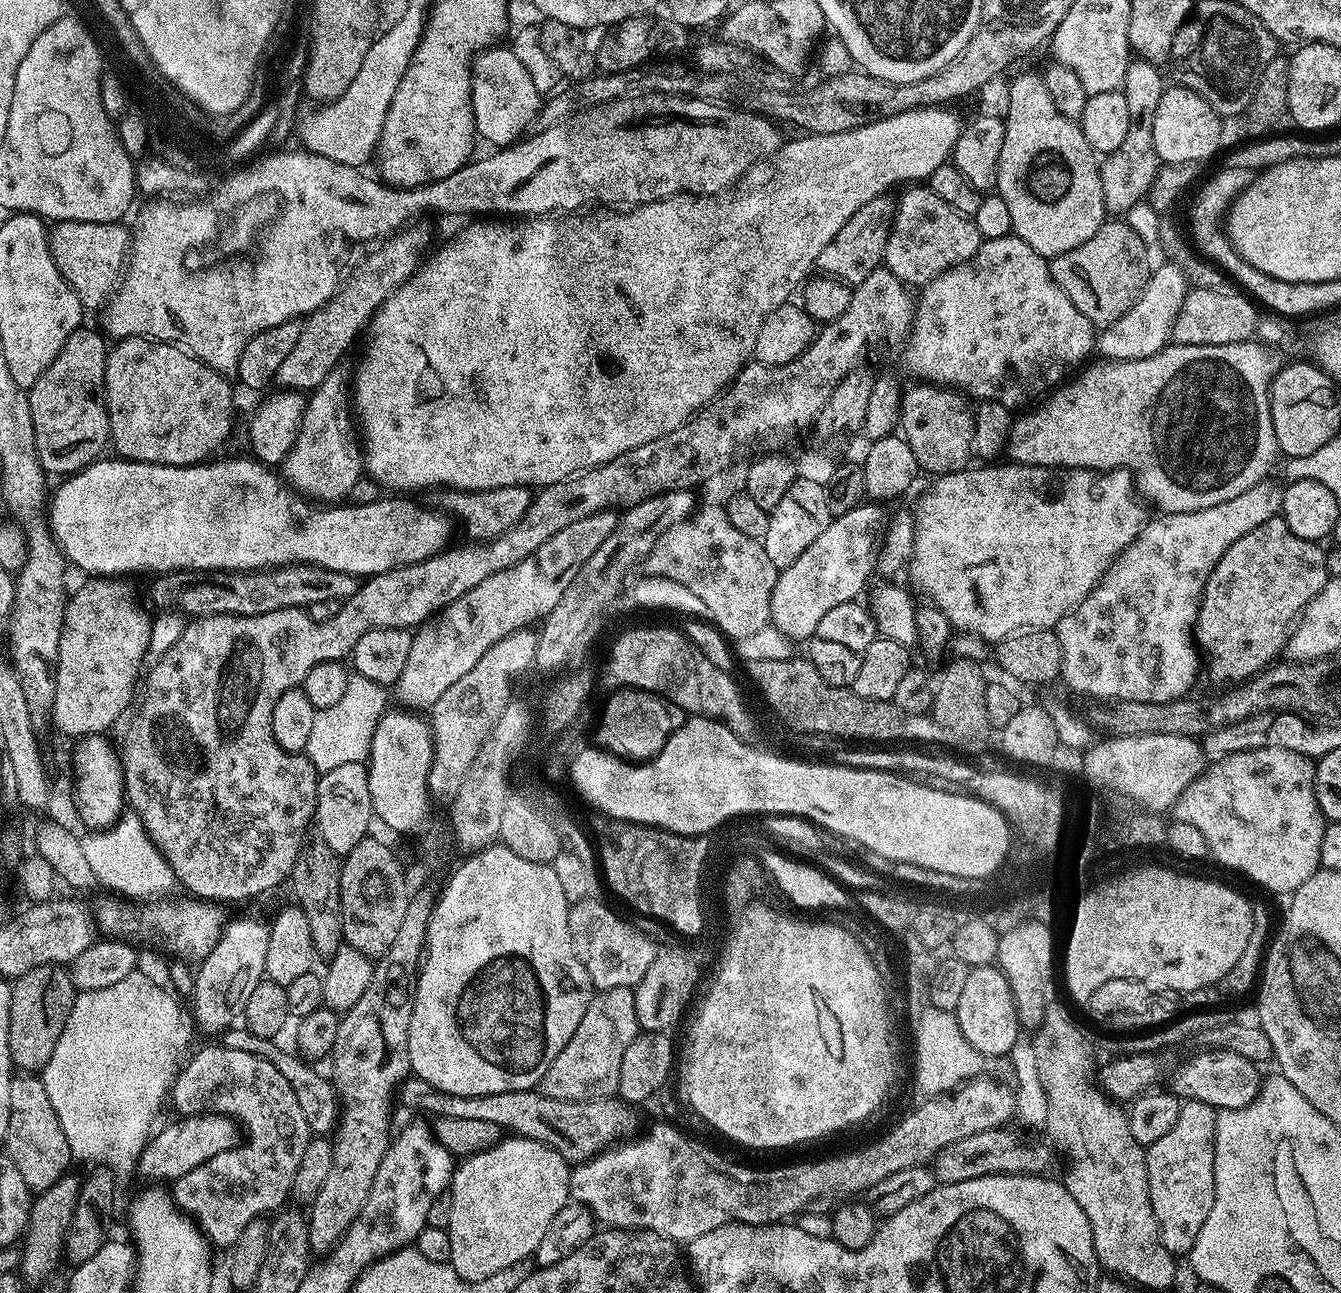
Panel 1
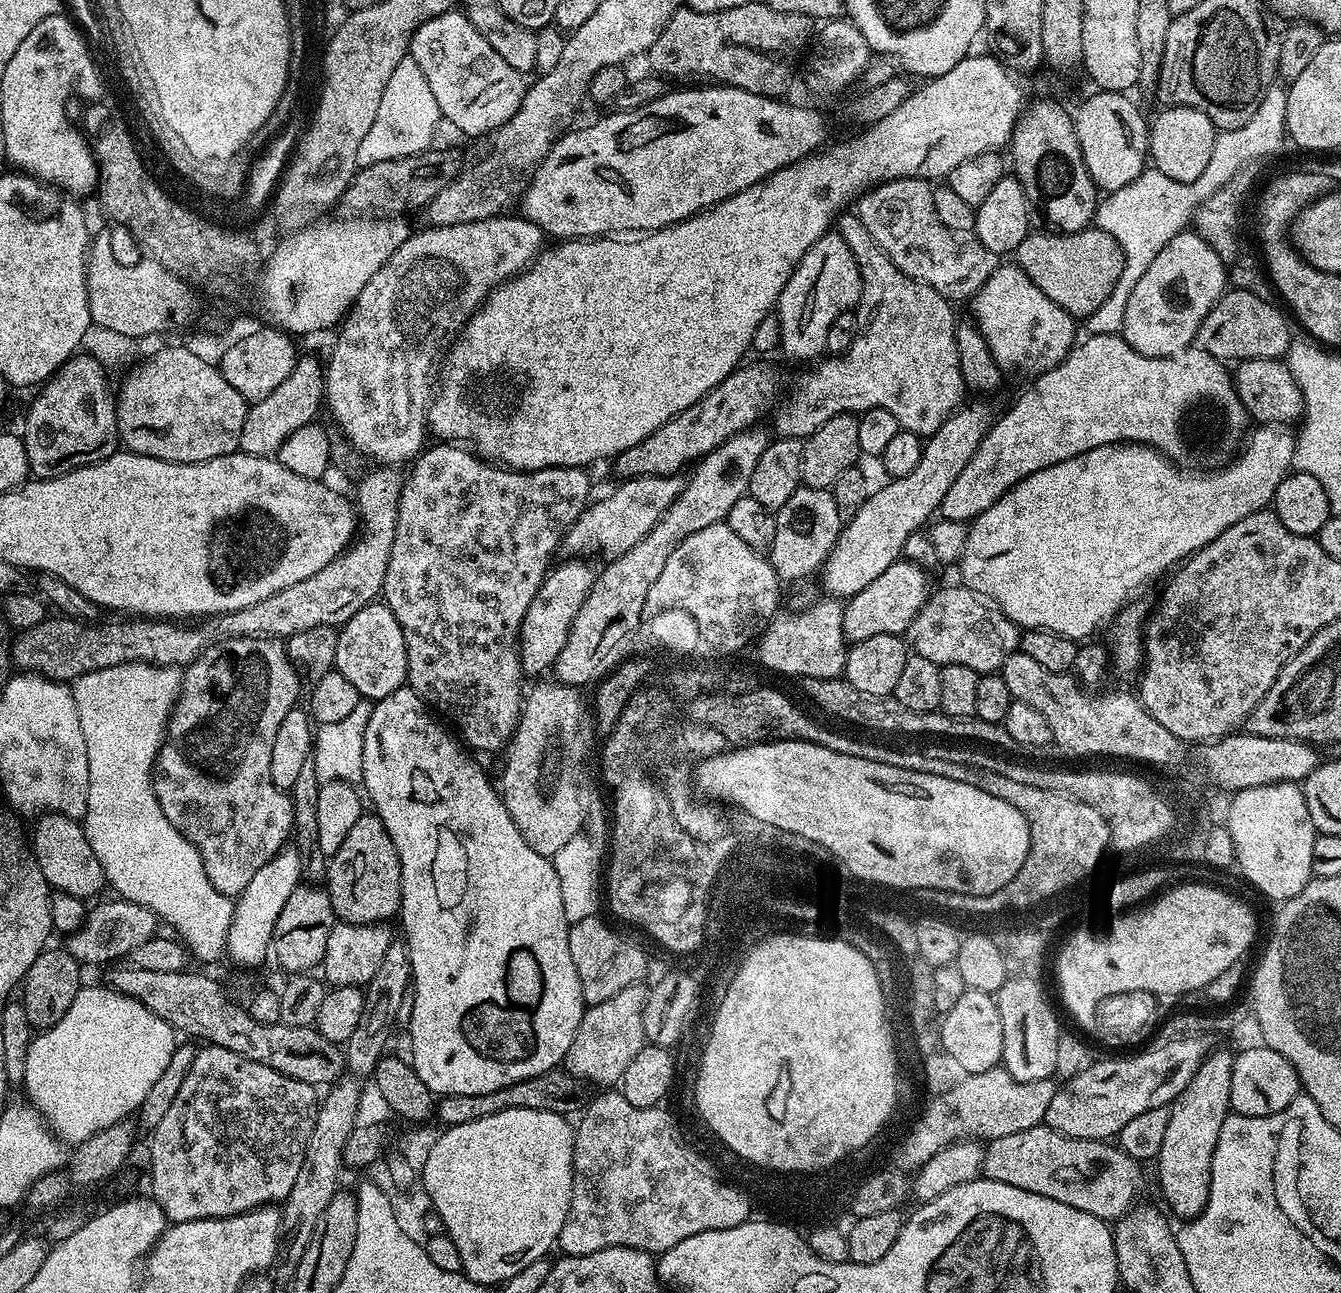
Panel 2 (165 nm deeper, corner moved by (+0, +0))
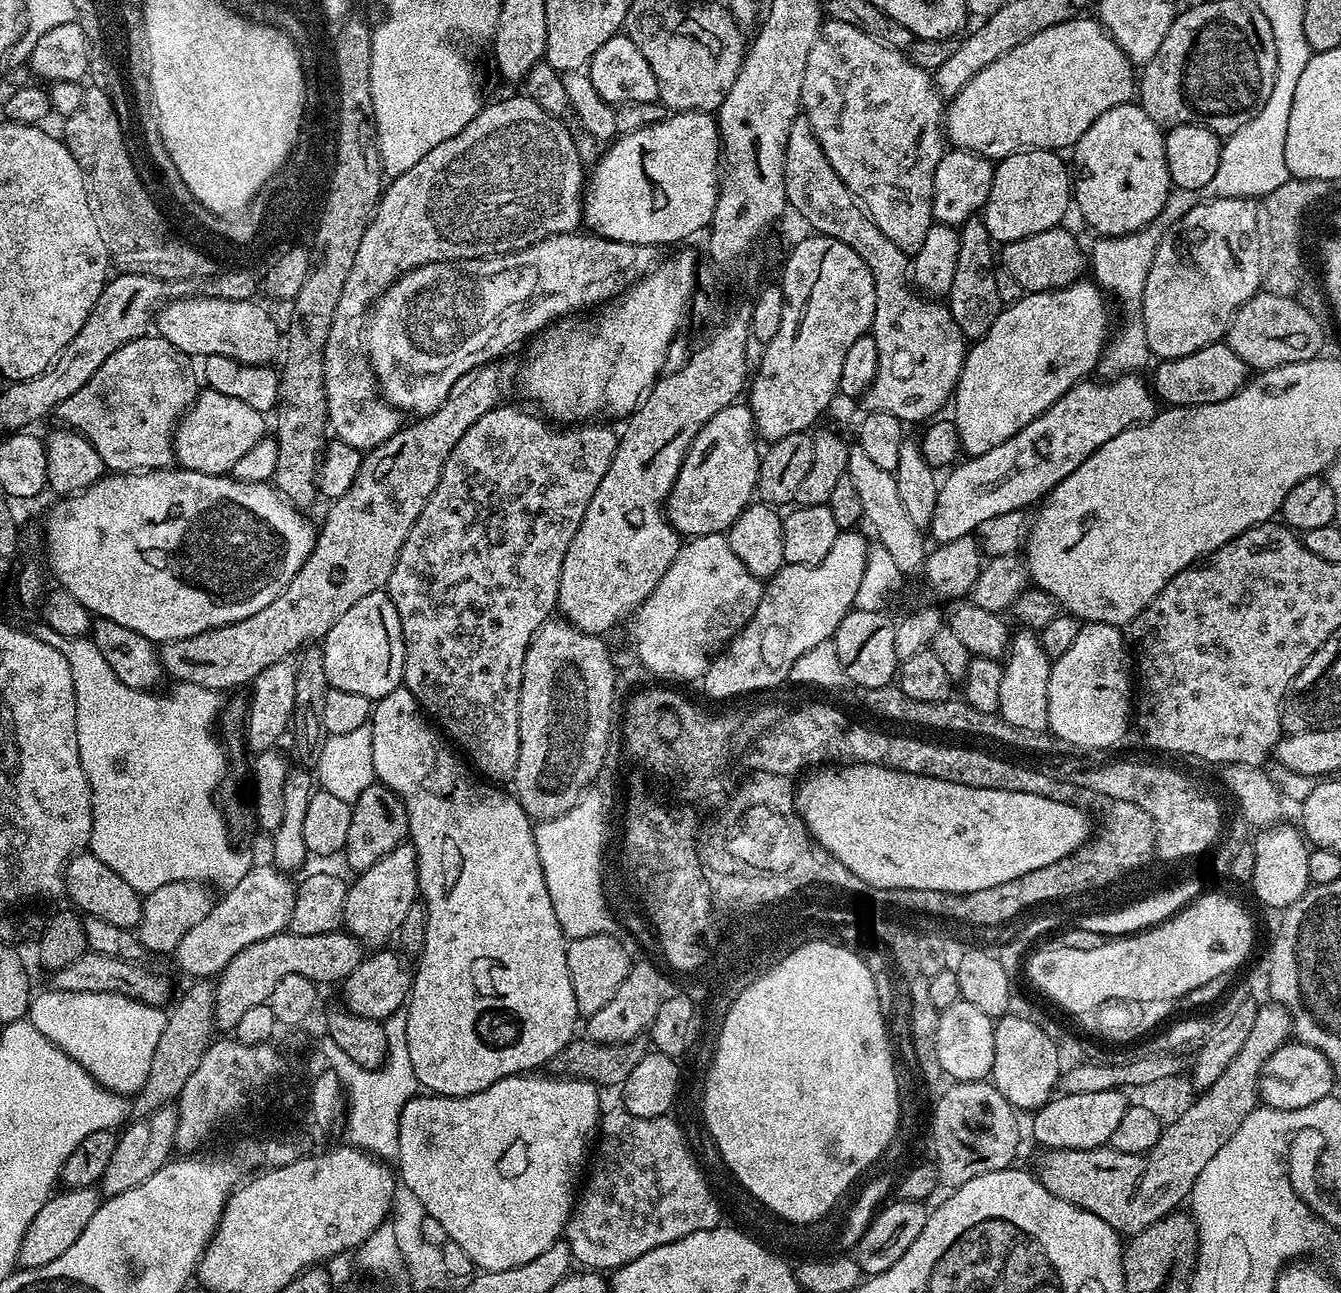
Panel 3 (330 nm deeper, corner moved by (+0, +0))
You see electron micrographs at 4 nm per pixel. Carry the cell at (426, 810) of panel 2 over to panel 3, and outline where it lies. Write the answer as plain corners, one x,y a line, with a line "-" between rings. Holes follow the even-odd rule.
403,686
395,688
390,694
375,701
370,727
376,780
386,785
401,800
408,815
407,839
416,851
420,883
418,896
426,910
426,942
424,949
418,953
417,960
420,961
414,964
412,986
406,1001
406,1041
419,1087
437,1096
469,1096
486,1090
494,1082
507,1076
519,1076
543,1069
554,1058
554,1054
563,1050
577,1035
578,1013
574,1002
574,986
570,986
570,970
566,966
568,940
558,926
558,918
554,918
554,906
550,906
550,890
546,890
546,878
542,874
542,862
538,858
533,823
511,791
503,792
500,789
503,787
485,782
474,774
473,769
463,759
460,761
448,749
449,741
429,723
410,689

